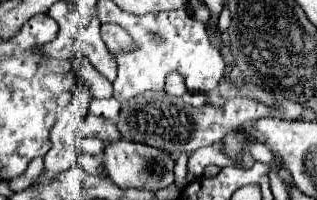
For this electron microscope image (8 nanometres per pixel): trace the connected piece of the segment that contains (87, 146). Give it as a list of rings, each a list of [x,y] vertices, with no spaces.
[[[85,138],[84,146],[75,146],[78,151],[78,159],[80,152],[88,152],[95,157],[101,157],[105,149],[105,143],[96,138]]]

